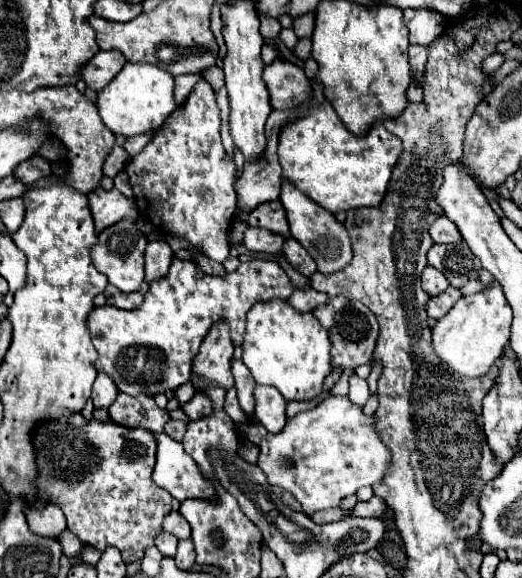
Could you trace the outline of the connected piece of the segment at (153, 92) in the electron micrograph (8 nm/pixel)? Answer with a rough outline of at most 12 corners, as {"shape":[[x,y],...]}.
{"shape":[[125,63],[97,93],[105,127],[133,137],[175,111],[173,75]]}

